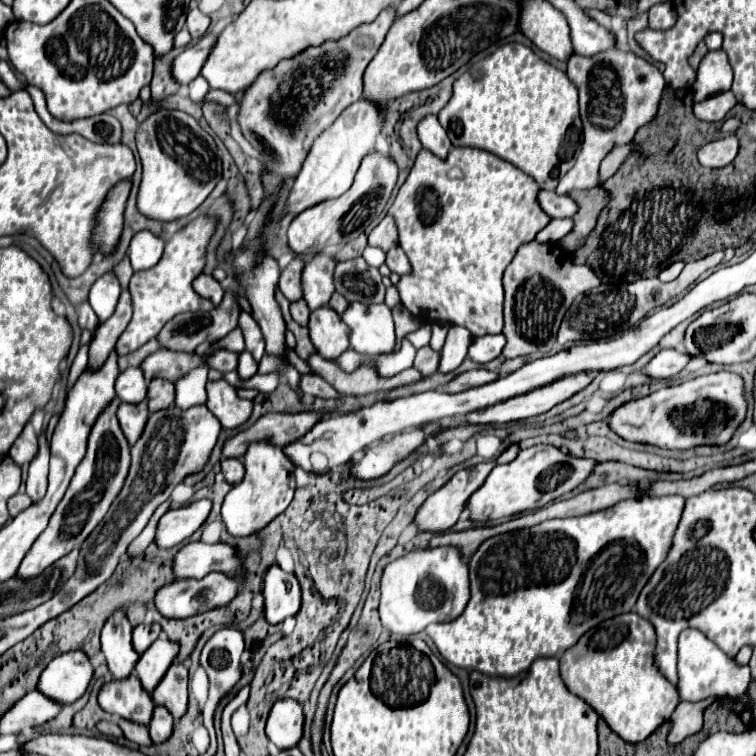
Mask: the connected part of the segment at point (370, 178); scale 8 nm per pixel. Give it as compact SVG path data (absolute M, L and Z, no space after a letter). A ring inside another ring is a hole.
M380 153L366 155L356 173L352 187L344 195L324 201L324 203L318 203L292 219L292 223L288 225L288 231L286 231L288 247L292 251L296 251L296 255L306 255L306 253L314 255L314 253L324 251L326 247L338 247L338 245L348 243L350 239L358 237L364 229L364 221L376 209L390 203L392 191L396 185L396 177L398 177L398 169L392 159L382 157Z

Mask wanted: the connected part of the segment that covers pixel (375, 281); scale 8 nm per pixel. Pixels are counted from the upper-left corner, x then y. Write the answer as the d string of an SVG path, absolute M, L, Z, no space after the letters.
M362 257L336 265L334 271L336 291L348 301L384 303L384 285L378 269L366 265Z

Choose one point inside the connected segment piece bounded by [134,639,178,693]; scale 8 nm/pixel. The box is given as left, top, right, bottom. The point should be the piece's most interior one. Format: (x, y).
(154, 662)

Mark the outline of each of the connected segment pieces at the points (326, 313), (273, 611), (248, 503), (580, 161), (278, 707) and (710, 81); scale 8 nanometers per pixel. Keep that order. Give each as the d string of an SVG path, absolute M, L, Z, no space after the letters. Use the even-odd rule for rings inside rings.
M330 307L312 311L308 329L316 351L328 361L332 361L332 357L338 357L350 347L348 327L344 325L344 321L340 321L340 315Z
M270 565L264 573L264 617L268 623L282 623L300 609L300 585L292 573L284 573L278 565Z
M268 441L252 443L244 455L244 467L244 479L230 489L222 505L222 521L232 537L248 537L264 529L290 505L296 491L294 465L278 445L268 445Z
M610 49L596 57L572 55L568 59L568 77L580 93L580 117L584 125L584 141L574 167L560 177L556 187L558 195L566 195L574 189L594 189L600 185L602 159L620 145L630 143L634 133L656 117L660 105L660 93L666 83L662 73L648 61L636 57L630 51Z
M278 699L268 715L266 737L278 749L296 747L302 737L304 711L302 705L294 699Z
M710 51L700 67L698 67L698 79L692 85L694 91L694 103L700 103L712 95L718 95L720 91L728 91L732 85L732 67L728 63L726 53Z

